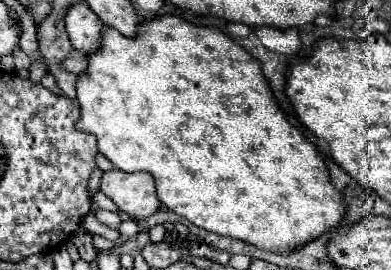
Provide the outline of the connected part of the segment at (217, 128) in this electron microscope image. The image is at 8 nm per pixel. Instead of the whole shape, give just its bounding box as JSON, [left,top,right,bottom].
[77,16,347,254]

